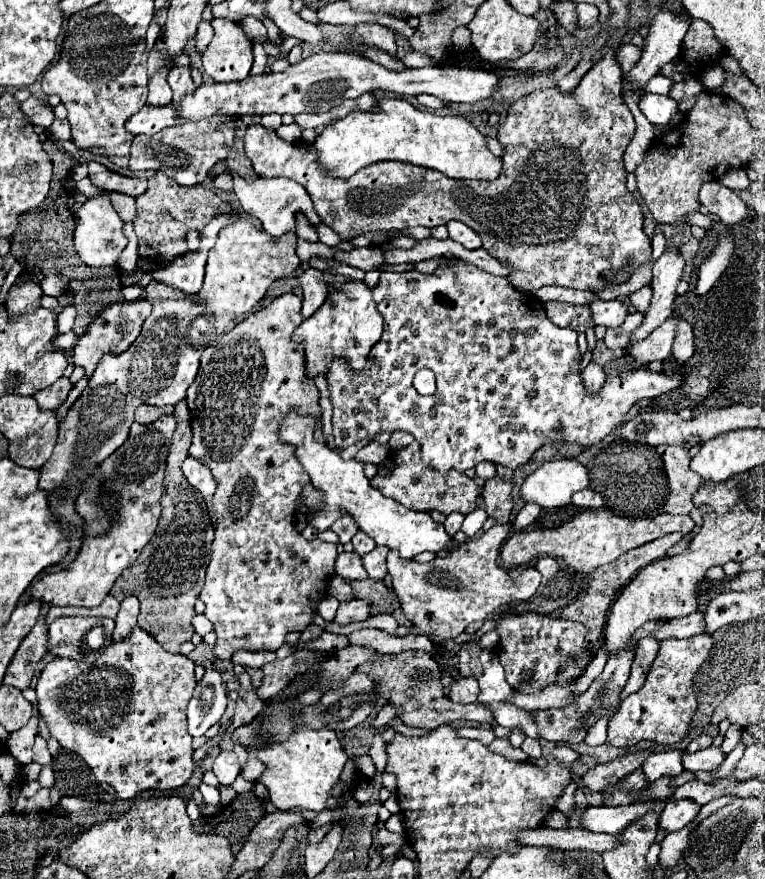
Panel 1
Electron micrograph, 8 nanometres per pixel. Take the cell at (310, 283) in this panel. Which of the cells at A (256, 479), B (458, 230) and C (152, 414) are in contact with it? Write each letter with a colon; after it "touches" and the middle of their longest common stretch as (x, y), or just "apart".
A: touches (300, 305)
B: apart
C: apart

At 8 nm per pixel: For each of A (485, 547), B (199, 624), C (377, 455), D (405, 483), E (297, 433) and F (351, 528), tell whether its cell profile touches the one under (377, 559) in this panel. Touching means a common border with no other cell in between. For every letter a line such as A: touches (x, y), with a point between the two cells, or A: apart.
A: touches (386, 560)
B: apart
C: apart
D: apart
E: touches (383, 545)
F: apart

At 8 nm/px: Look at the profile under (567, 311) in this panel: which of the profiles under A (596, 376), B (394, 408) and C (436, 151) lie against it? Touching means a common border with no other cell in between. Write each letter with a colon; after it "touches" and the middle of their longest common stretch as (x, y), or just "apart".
A: apart
B: touches (553, 322)
C: apart

